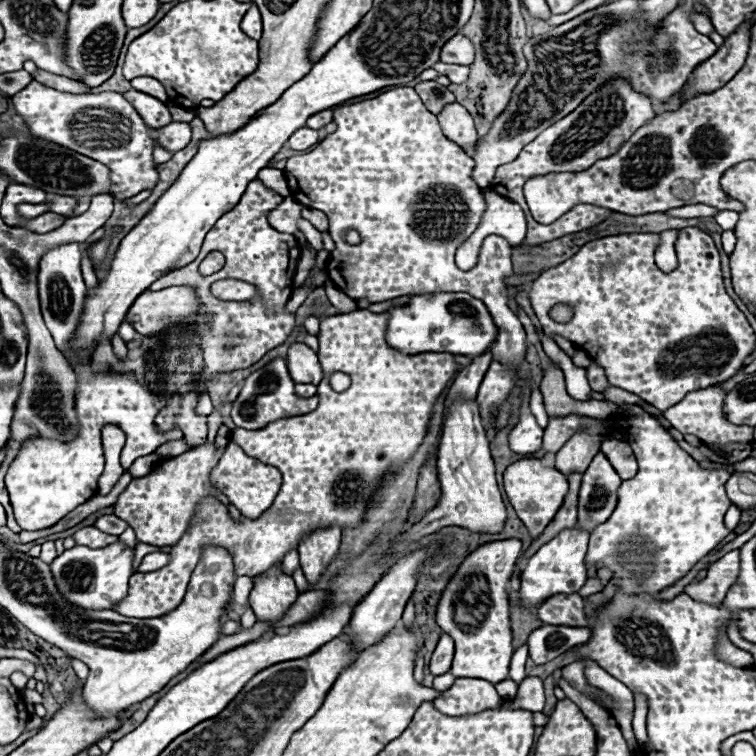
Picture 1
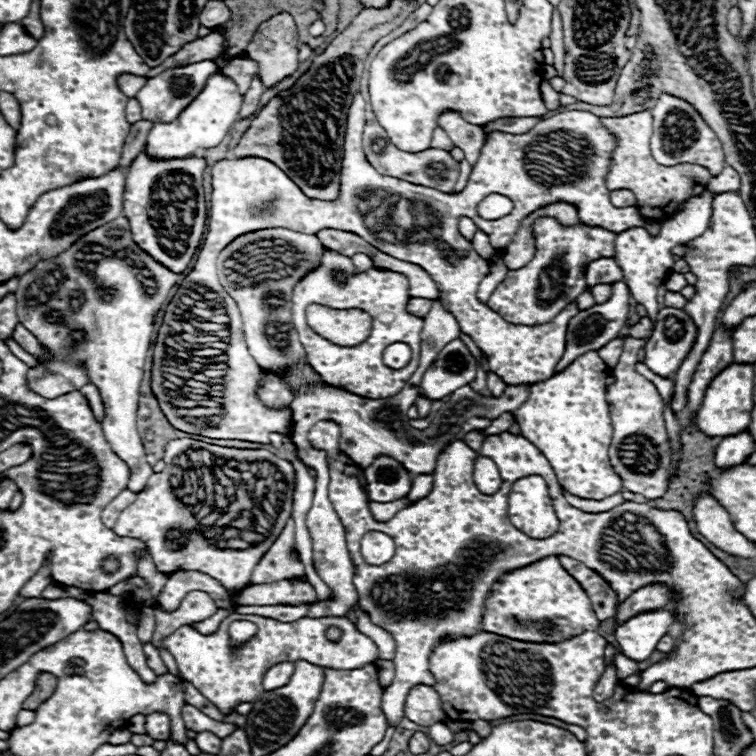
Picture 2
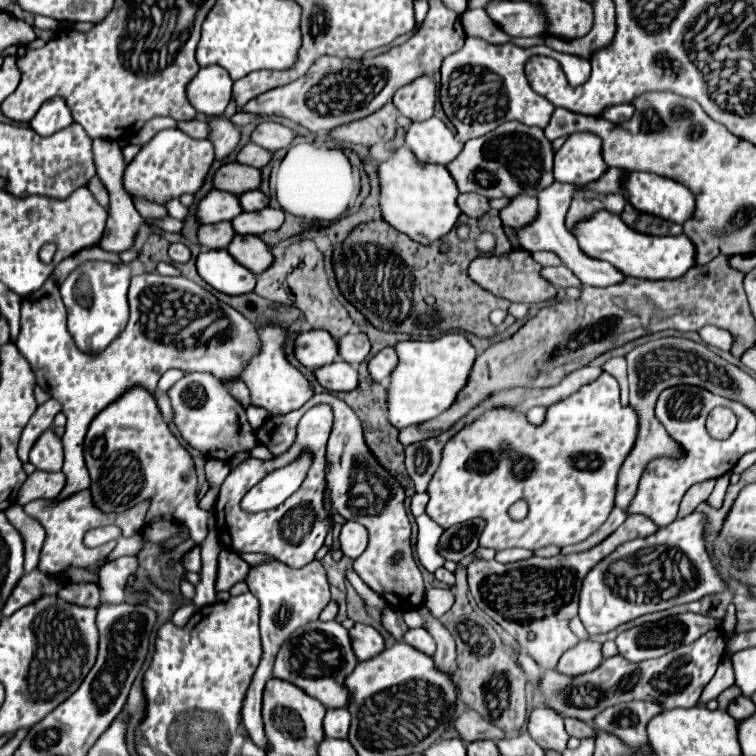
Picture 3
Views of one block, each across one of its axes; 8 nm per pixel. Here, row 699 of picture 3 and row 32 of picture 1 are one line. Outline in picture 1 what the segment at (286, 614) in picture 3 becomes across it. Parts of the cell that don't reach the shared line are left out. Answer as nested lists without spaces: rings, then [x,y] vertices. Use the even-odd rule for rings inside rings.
[[[252,4],[250,10],[246,12],[246,16],[242,20],[242,30],[254,40],[258,40],[262,36],[262,20],[260,20],[260,12],[258,12],[256,4]]]

